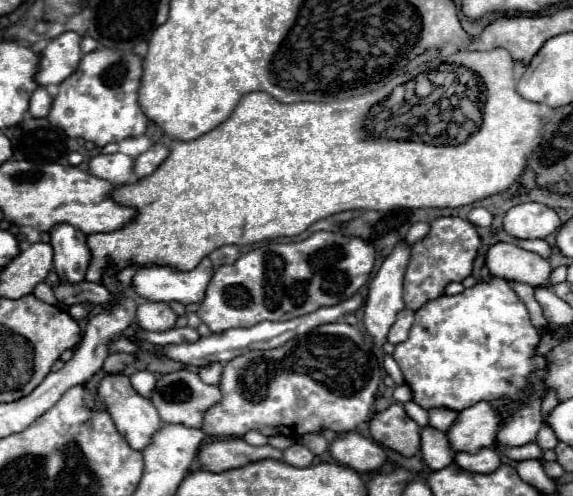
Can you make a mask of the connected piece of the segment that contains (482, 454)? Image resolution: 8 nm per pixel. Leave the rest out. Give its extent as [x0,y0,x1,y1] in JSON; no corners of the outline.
[455,448,501,474]

